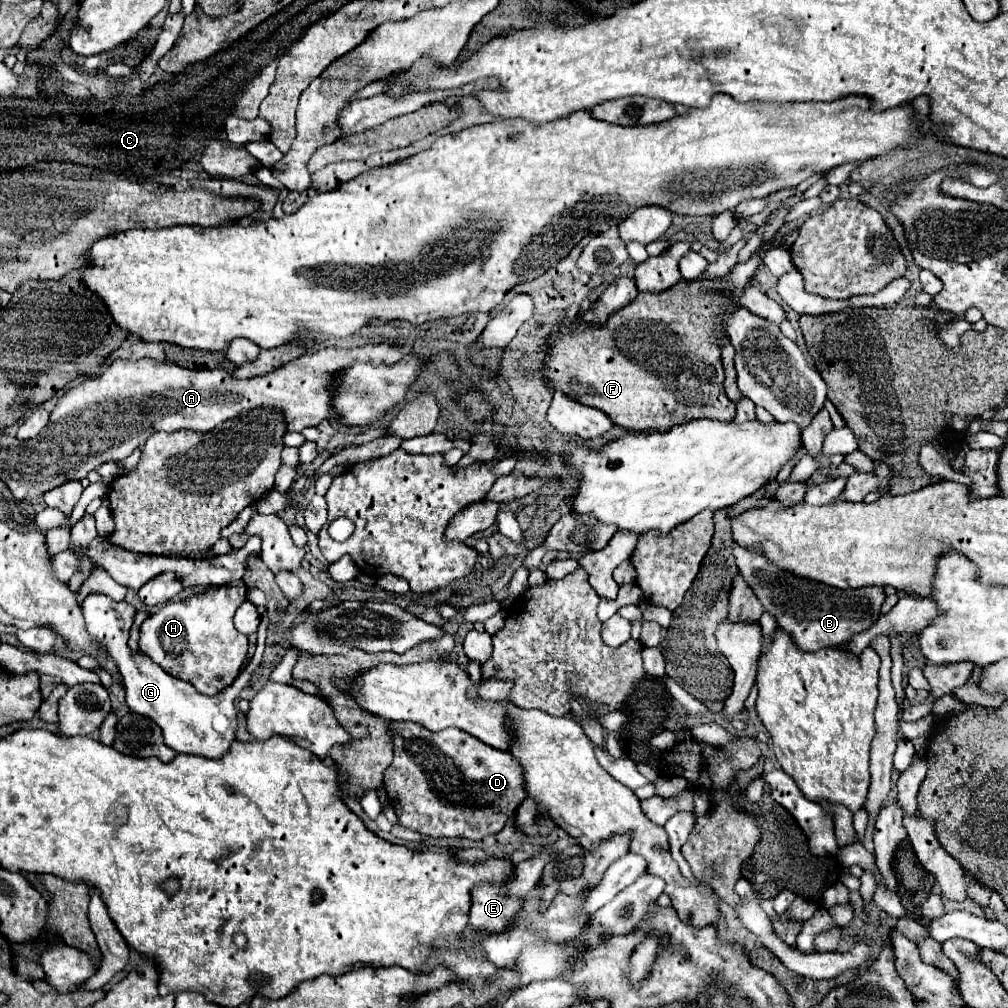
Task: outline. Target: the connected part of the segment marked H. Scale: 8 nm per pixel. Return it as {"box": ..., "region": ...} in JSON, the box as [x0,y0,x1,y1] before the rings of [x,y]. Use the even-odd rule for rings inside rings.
{"box":[139,580,247,694],"region":[[[241,580],[211,588],[187,600],[169,602],[141,624],[139,650],[159,664],[167,674],[193,684],[203,694],[217,694],[233,684],[245,660],[247,636],[233,626],[237,608],[245,602],[247,588]]]}

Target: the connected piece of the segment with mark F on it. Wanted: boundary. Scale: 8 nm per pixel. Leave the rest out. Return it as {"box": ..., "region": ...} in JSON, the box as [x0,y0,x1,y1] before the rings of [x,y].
{"box":[545,280,735,432],"region":[[[679,280],[665,292],[637,294],[631,304],[613,312],[605,326],[581,328],[577,318],[565,318],[561,332],[549,340],[551,352],[547,354],[545,370],[551,388],[605,412],[613,424],[633,432],[667,432],[673,424],[685,424],[695,418],[731,422],[735,404],[725,396],[721,350],[709,328],[721,326],[721,316],[731,310],[735,310],[735,304],[725,300],[725,296],[701,290],[701,284]]]}

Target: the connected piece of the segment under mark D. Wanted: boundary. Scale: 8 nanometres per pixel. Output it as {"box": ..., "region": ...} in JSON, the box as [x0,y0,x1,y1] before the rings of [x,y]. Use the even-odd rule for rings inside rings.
{"box":[385,722,525,840],"region":[[[389,722],[387,730],[391,730],[393,736],[393,762],[385,770],[385,792],[405,828],[417,830],[429,838],[459,836],[481,840],[487,834],[503,830],[507,820],[515,814],[519,802],[525,798],[525,776],[509,752],[491,748],[457,728],[431,732],[415,722]]]}

